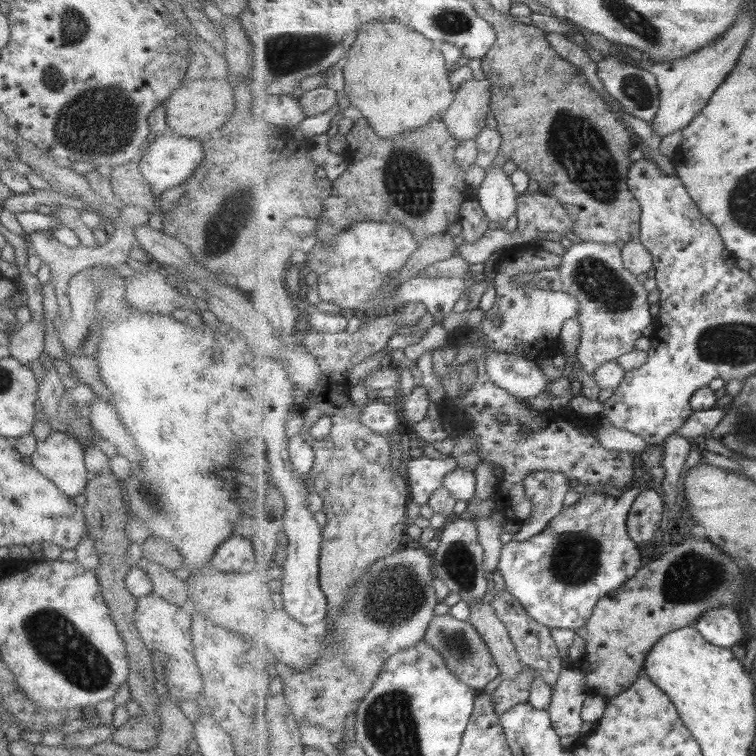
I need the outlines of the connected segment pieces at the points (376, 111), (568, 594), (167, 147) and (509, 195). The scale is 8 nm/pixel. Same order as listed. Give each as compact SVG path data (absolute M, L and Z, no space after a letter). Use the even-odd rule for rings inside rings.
M374 20L360 28L360 36L345 59L347 78L346 94L353 106L368 118L371 126L382 137L400 136L432 124L436 118L444 120L444 114L456 102L457 86L450 80L452 68L441 46L416 28L400 22Z
M636 487L618 498L610 494L580 498L576 504L566 507L544 532L532 540L518 542L513 539L505 545L499 570L506 580L506 588L520 599L532 617L551 629L579 632L590 622L602 598L626 585L638 574L644 566L644 556L638 547L639 542L630 535L628 520L642 491L643 488Z
M173 133L158 135L154 142L143 152L139 168L146 182L152 187L154 195L162 195L166 190L182 185L194 174L194 170L204 160L202 138L190 138Z
M503 167L486 169L486 177L476 196L490 219L506 225L518 212L518 192L512 178Z

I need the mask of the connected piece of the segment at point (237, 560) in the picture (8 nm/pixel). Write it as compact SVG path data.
M233 534L224 540L214 556L212 556L212 566L216 570L226 573L246 573L250 571L252 557L257 557L257 550L252 541L244 536Z

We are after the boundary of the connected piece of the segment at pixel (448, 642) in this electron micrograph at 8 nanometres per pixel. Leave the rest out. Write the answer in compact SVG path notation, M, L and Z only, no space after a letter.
M451 613L438 615L432 622L431 629L425 638L432 647L436 647L447 660L448 667L463 682L475 688L478 691L484 691L498 676L501 676L501 670L496 663L492 647L488 646L488 641L480 634L480 631L473 626L470 620L458 620Z

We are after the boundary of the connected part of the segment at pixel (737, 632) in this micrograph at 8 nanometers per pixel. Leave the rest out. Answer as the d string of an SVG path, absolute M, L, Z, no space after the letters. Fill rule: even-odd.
M732 606L708 610L704 616L700 616L700 620L694 626L697 626L700 632L716 646L732 648L740 642L745 644L748 641L744 622L736 608Z

